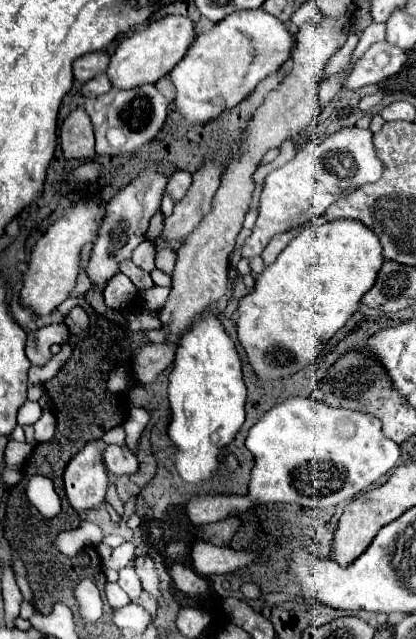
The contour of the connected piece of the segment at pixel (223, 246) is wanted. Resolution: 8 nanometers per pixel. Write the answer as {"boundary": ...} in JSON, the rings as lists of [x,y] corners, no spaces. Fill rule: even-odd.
{"boundary":[[[325,17],[319,25],[307,23],[301,27],[301,31],[295,35],[297,43],[293,49],[293,71],[275,87],[263,101],[263,105],[255,111],[253,119],[247,125],[245,137],[243,137],[243,149],[237,159],[231,161],[231,165],[225,169],[221,177],[221,187],[217,189],[213,197],[211,211],[201,219],[201,223],[187,235],[185,243],[177,249],[177,263],[173,269],[173,285],[167,305],[161,309],[159,317],[163,321],[163,329],[169,329],[169,343],[179,341],[177,333],[183,331],[183,327],[189,323],[189,319],[207,307],[215,305],[225,293],[227,293],[227,269],[229,259],[235,249],[235,237],[243,227],[245,213],[251,205],[251,195],[255,191],[253,173],[257,169],[257,163],[263,159],[263,155],[279,147],[285,139],[291,139],[299,131],[303,131],[313,117],[319,113],[317,105],[317,83],[325,78],[324,68],[327,59],[345,43],[349,33],[349,21],[347,19],[331,19]]]}

